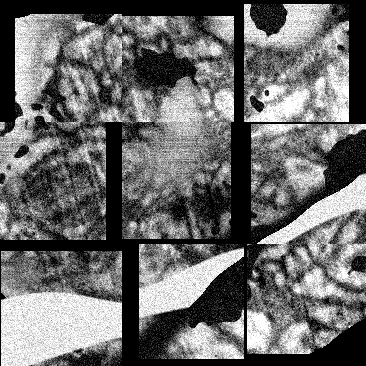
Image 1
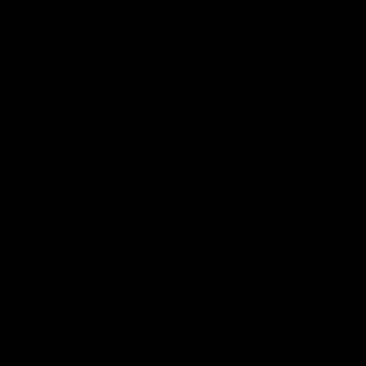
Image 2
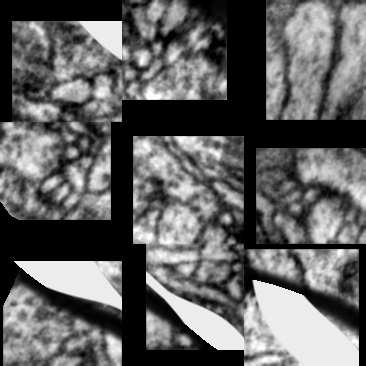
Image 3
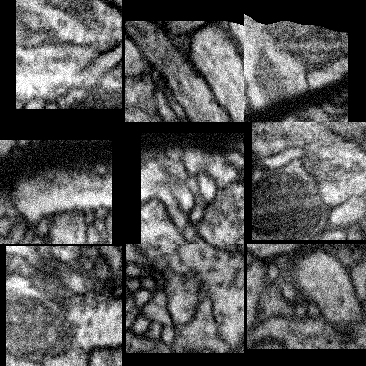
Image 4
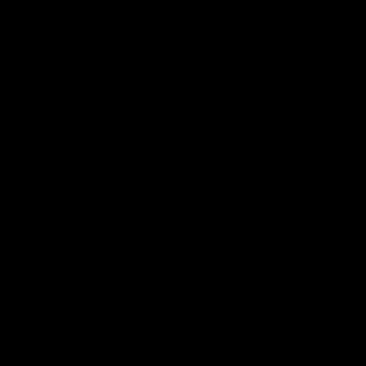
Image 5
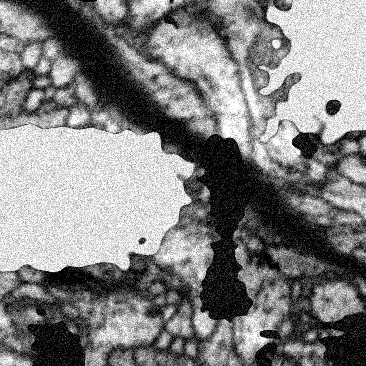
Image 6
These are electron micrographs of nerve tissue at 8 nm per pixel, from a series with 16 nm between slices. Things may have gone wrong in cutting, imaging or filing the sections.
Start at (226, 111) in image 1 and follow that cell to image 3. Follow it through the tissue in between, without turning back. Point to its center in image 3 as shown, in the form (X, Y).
(324, 223)

